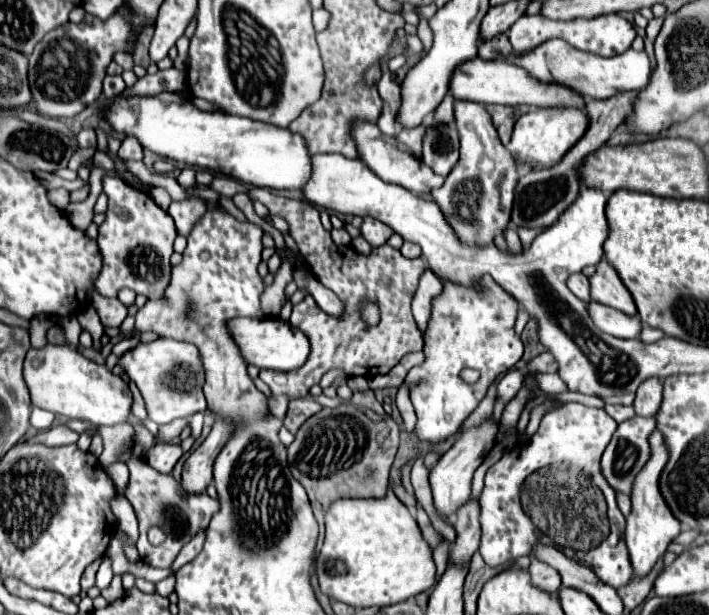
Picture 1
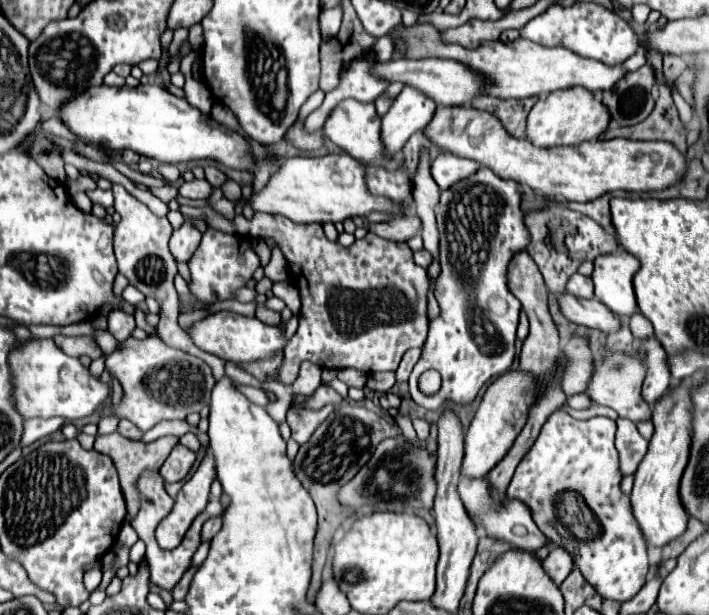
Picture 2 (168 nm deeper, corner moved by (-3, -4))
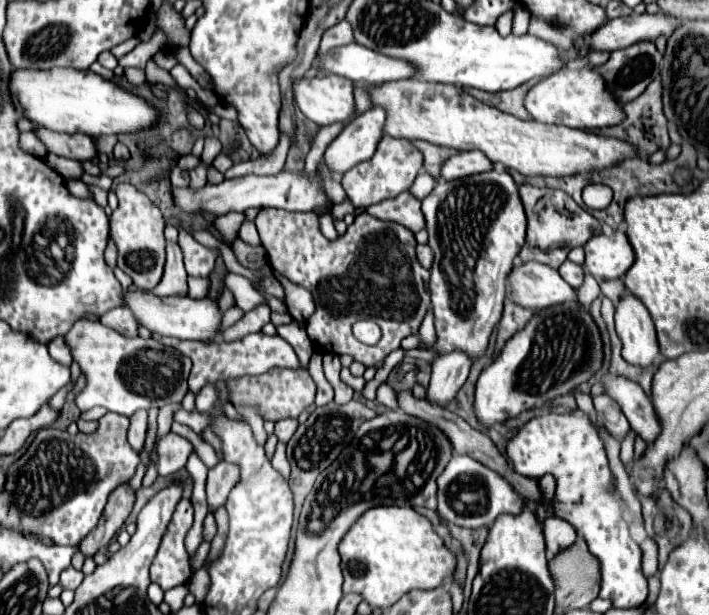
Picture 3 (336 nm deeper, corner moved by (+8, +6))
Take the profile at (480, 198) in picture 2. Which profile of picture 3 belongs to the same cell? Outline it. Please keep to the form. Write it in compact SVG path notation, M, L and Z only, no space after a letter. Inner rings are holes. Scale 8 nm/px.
M491 168L489 172L457 178L451 182L437 182L433 192L423 198L423 216L429 232L429 246L433 250L433 266L431 266L431 306L435 312L435 332L437 338L433 344L419 342L421 350L431 350L437 356L449 354L453 350L461 350L469 356L471 362L477 362L485 356L489 338L497 328L503 316L503 300L507 290L507 278L513 268L513 258L519 254L525 244L525 212L521 208L521 200L517 196L517 186L511 174L505 168Z

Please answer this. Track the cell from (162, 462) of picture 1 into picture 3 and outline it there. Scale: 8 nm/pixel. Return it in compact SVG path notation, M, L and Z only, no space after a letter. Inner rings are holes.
M173 432L161 436L157 442L157 472L161 476L169 476L181 470L191 452L193 446L183 436L177 436Z

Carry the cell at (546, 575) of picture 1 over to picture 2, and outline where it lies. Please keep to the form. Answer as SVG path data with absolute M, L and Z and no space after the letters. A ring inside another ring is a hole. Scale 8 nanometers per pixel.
M552 546L548 558L544 560L544 570L548 572L548 576L556 584L562 584L562 580L572 572L572 568L574 568L574 560L570 552L562 546Z

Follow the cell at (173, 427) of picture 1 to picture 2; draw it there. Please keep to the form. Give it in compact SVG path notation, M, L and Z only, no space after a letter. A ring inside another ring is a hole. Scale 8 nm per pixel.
M112 432L112 434L104 434L104 436L96 436L96 442L94 442L94 448L98 452L104 452L108 456L112 456L112 460L116 462L116 468L118 468L118 474L120 474L120 486L122 486L122 494L124 494L124 500L126 500L126 518L124 522L128 524L136 512L140 510L140 492L138 492L138 480L142 476L142 472L150 470L150 472L158 472L160 466L164 464L164 460L168 458L170 450L178 444L178 438L174 436L166 436L166 438L158 438L150 444L144 444L144 442L132 442L124 436L120 436L118 432Z

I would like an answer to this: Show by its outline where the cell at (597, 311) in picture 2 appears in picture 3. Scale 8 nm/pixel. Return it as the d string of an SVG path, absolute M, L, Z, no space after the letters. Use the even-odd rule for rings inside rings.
M527 262L513 268L509 282L513 300L525 308L543 310L575 300L575 290L559 276L559 272L539 262Z

